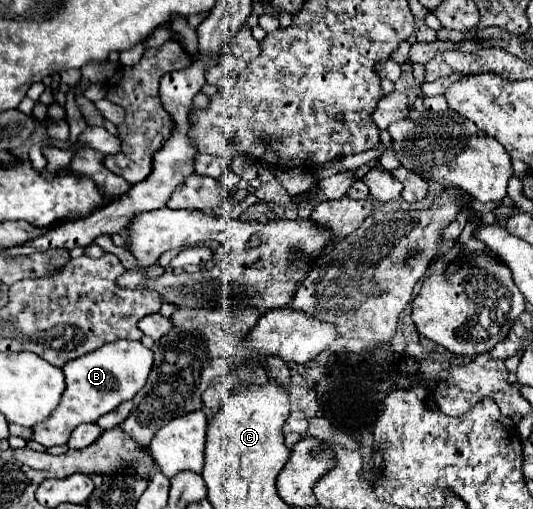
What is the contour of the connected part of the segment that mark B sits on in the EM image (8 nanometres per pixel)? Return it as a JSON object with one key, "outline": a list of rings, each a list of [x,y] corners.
{"outline":[[[119,340],[101,346],[99,350],[85,354],[83,358],[75,358],[75,362],[67,362],[67,366],[63,366],[65,392],[61,396],[61,402],[55,408],[55,412],[51,412],[51,418],[47,418],[47,422],[39,422],[39,426],[31,428],[33,430],[31,440],[47,448],[67,444],[71,432],[79,424],[97,422],[99,416],[111,412],[121,402],[133,400],[133,396],[145,386],[151,366],[153,366],[153,352],[137,340]]]}

